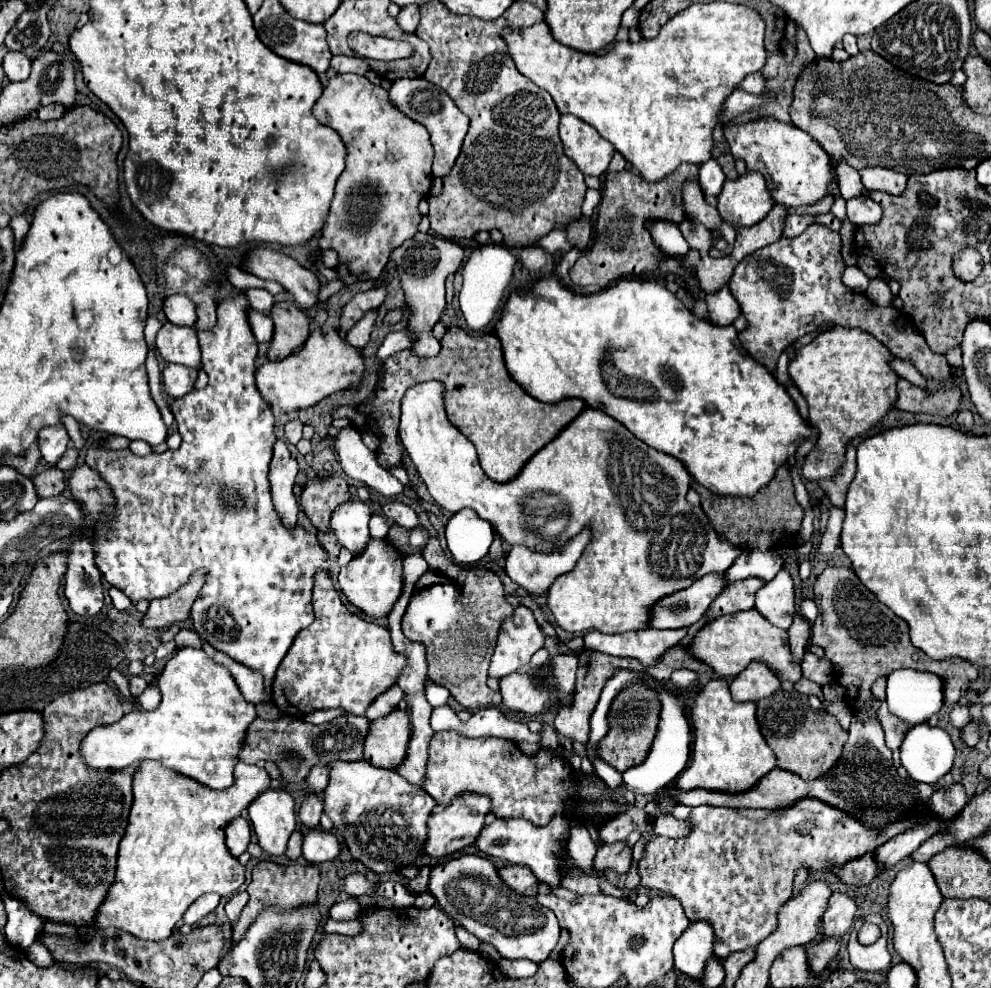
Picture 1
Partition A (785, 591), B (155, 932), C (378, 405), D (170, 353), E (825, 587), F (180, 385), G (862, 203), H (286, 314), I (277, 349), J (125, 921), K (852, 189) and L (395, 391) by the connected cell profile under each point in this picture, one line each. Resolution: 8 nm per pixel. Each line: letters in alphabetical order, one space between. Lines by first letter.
A
B J
C L
D
E
F
G
H I
K

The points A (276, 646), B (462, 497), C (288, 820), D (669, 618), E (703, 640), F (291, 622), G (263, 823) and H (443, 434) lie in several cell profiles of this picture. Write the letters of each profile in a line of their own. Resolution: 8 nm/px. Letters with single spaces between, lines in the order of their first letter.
A F
B H
C G
D
E

